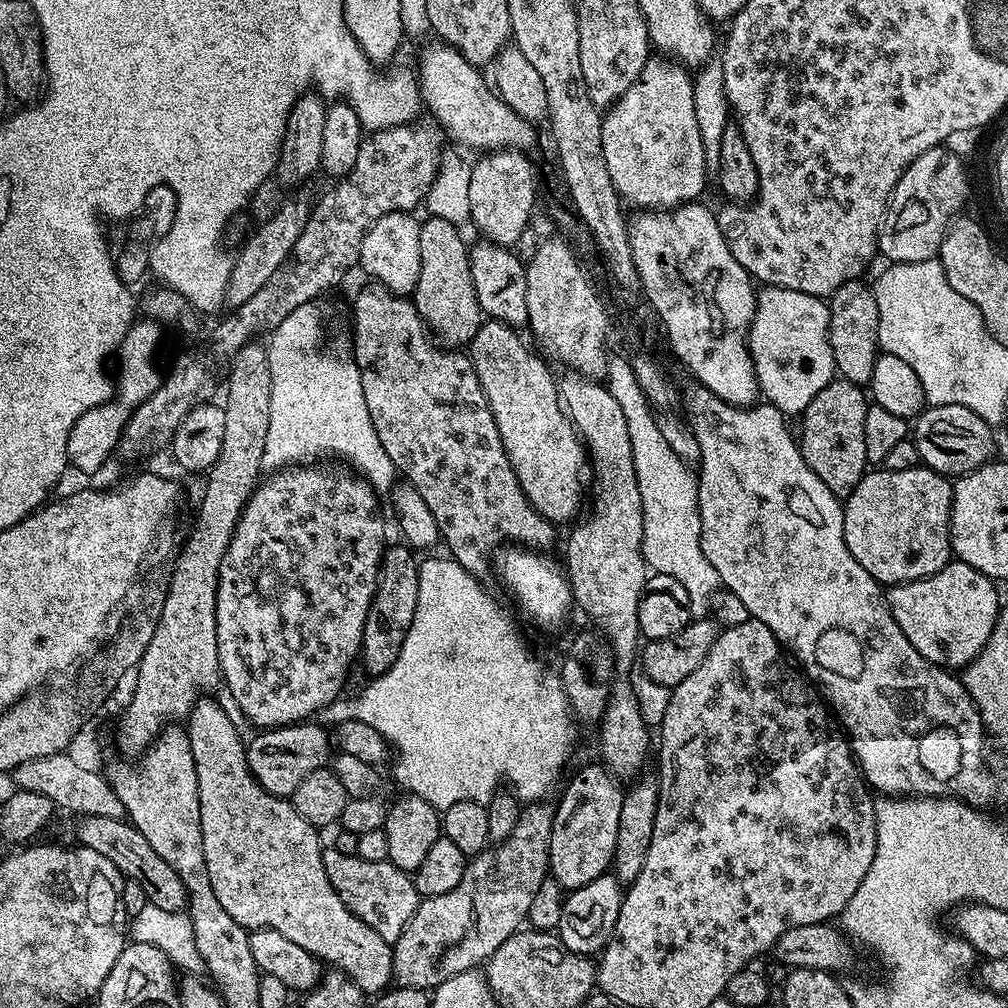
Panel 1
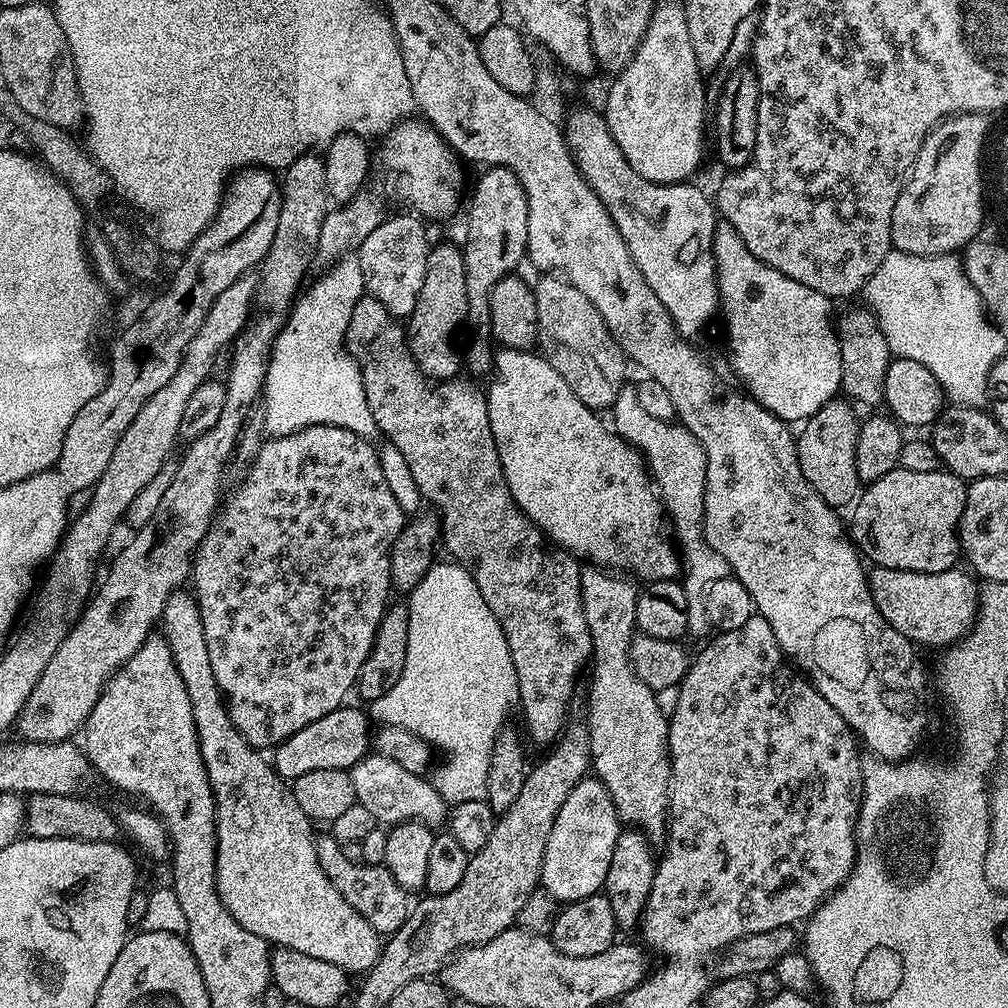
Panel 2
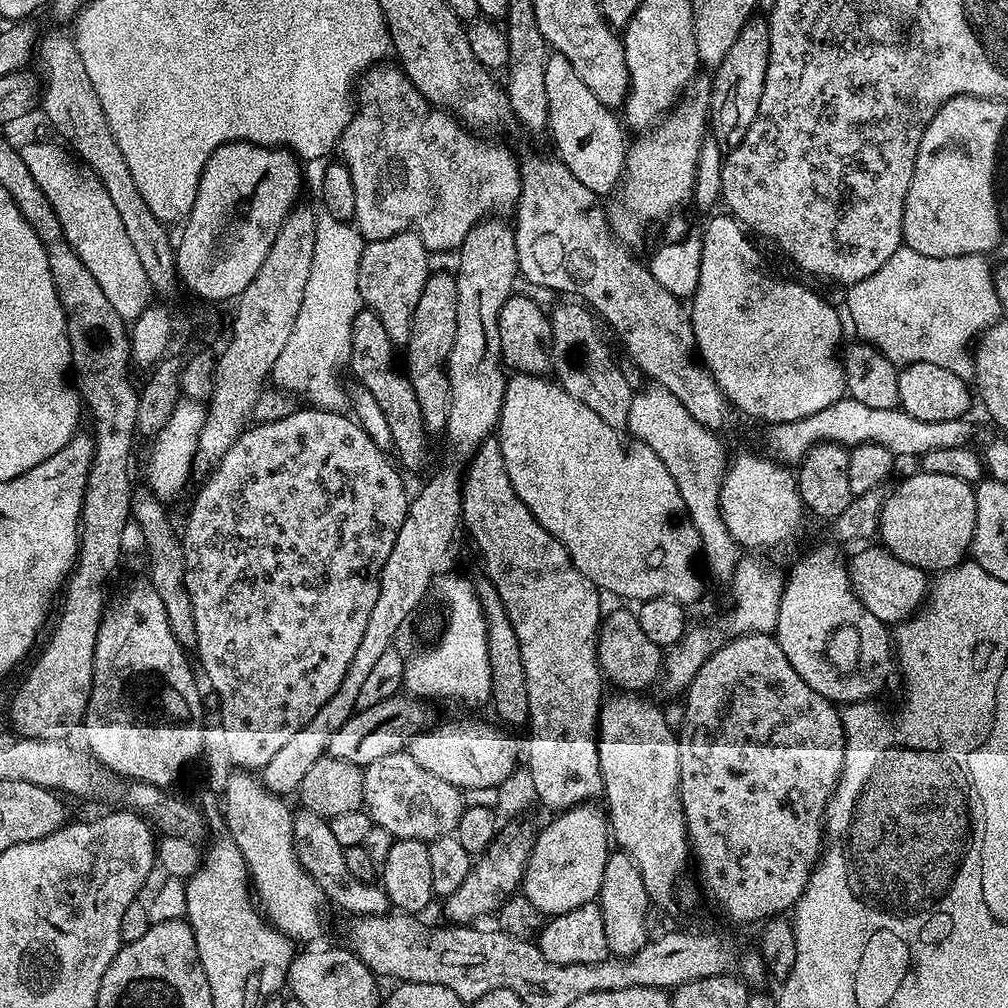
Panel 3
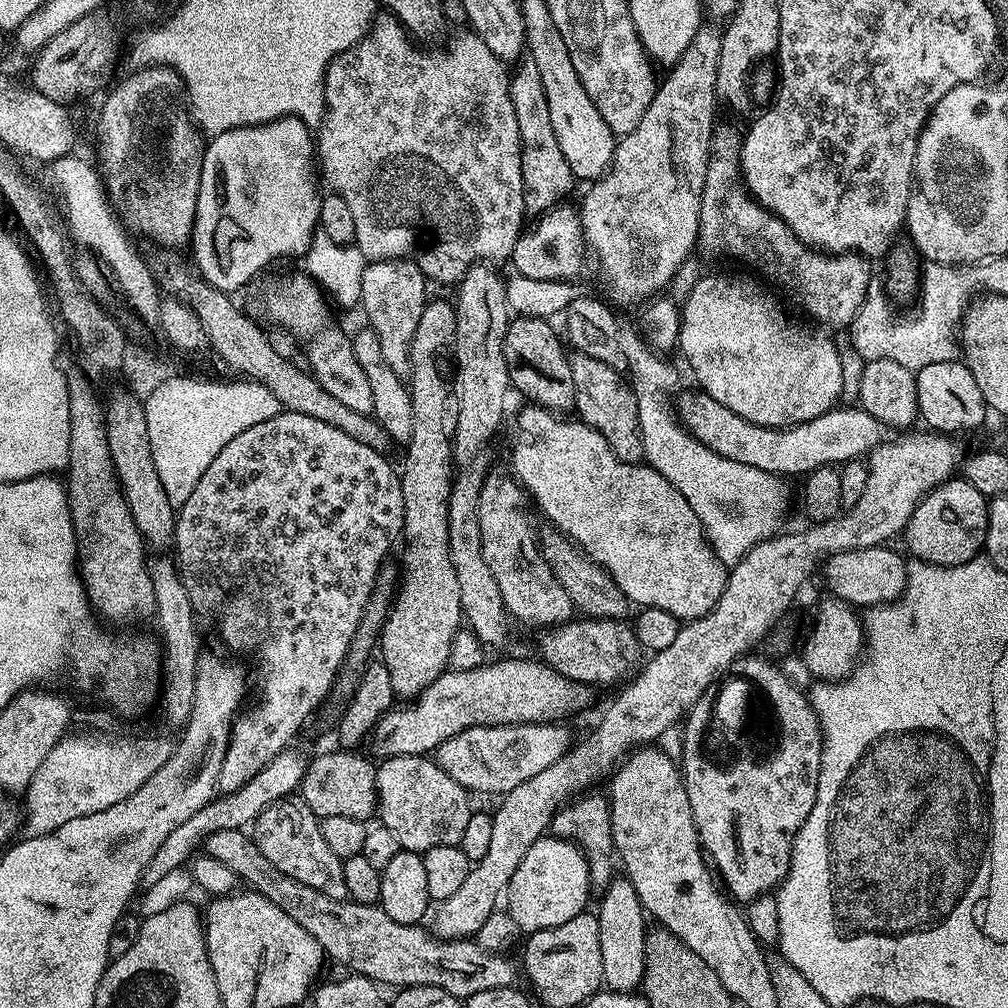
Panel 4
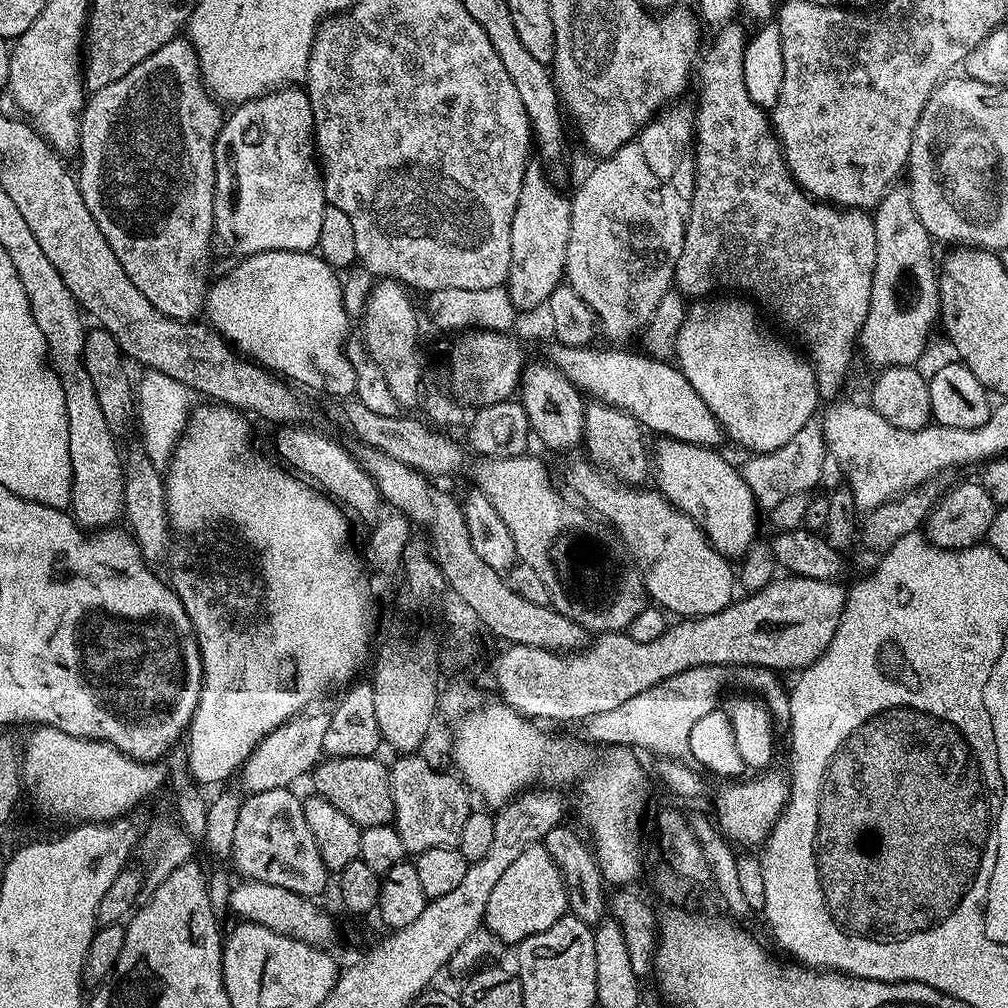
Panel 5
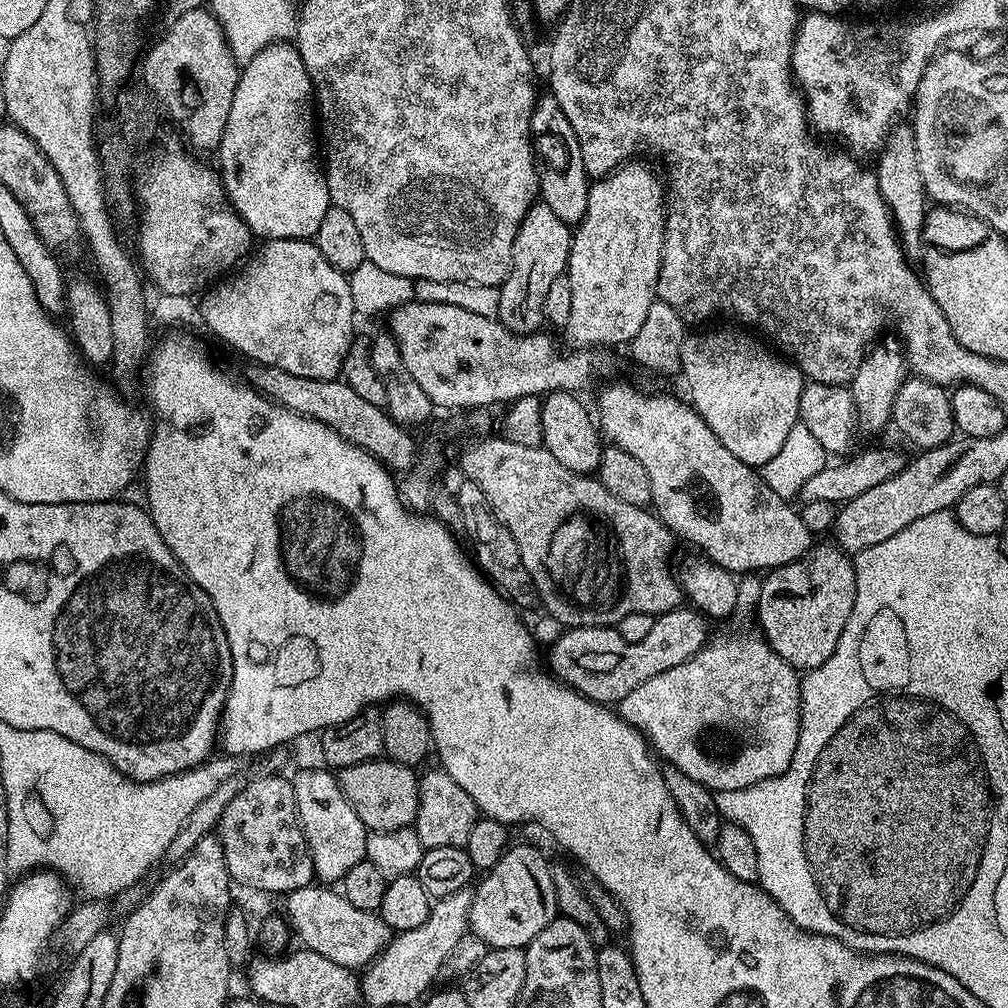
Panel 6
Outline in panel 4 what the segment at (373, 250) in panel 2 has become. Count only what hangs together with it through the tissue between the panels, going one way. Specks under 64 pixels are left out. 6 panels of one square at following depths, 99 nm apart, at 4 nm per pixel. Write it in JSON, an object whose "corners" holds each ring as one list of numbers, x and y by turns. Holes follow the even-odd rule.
{"corners":[[407,258,374,260,364,265,360,304,368,315,367,323,378,334,378,344,382,346,386,366,390,366,390,370,401,378,410,374,410,342,414,342,414,330,418,330,418,318,422,318,426,303,424,284,424,272]]}

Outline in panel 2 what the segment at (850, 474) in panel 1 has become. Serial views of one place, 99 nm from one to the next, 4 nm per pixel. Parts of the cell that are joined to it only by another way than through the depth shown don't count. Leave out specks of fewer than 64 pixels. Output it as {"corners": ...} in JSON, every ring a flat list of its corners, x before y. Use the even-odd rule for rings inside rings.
{"corners":[[837,398,824,403,809,420,803,421,801,428,804,429,796,436,798,466,802,466,806,482,810,482,814,494,818,494,822,502,837,510,855,505,862,491,858,478,860,424,858,419,856,420,857,409,847,399,844,399,845,401,843,399]]}

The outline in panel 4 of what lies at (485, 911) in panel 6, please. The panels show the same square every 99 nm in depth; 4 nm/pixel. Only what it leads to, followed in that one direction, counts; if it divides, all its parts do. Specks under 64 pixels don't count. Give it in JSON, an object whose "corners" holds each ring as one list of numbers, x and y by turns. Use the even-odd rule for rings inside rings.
{"corners":[[545,834,526,850,526,858,518,862,514,878,508,883,506,911,518,922,521,933,541,932,562,922,570,922,579,912,589,907,588,896,592,883,584,853,570,840]]}

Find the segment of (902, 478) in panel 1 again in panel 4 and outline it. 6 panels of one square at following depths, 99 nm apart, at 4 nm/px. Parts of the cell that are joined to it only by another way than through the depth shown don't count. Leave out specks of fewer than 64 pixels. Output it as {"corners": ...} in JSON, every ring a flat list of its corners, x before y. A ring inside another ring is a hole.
{"corners":[[953,478,939,484,932,492,927,492,910,514,908,527,903,539,908,539,908,548,913,557,938,566,958,566,970,562,981,555,988,533,988,501,970,482,963,478]]}

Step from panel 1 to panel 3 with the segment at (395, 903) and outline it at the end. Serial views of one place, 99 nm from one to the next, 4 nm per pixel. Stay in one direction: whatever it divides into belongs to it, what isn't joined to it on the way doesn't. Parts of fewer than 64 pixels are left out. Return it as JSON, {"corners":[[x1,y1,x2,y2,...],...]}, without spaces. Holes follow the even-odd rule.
{"corners":[[301,807,299,811,295,813,292,821,292,834,296,838,296,855,300,858,304,872,310,874,310,878,314,878,316,885,324,891,325,901,329,905,337,904,338,907,353,912,351,915,356,918,385,915,390,908,388,895,384,893,379,883,354,878,354,874,350,874,350,870,346,867,344,848,334,838,328,820,306,807]]}

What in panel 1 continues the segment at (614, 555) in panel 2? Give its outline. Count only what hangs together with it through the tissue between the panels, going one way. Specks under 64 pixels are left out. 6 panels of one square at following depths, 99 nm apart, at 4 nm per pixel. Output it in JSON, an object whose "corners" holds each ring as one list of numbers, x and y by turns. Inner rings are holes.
{"corners":[[485,319,470,345,472,364,526,498,547,520,572,522,577,519,580,499,586,496,590,461,580,433,564,414,558,380,548,369,549,361,543,355,535,356,520,335,498,320]]}

